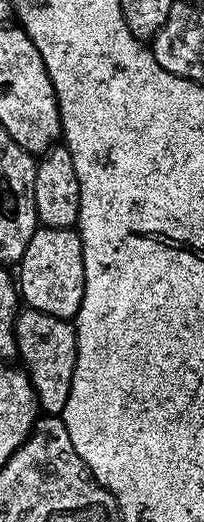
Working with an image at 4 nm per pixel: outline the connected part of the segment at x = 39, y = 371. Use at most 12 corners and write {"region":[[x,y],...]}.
{"region":[[26,307],[17,350],[40,411],[60,414],[75,374],[77,329]]}

